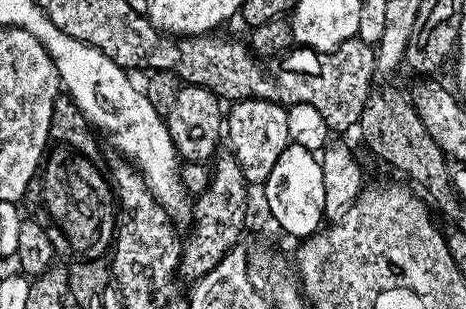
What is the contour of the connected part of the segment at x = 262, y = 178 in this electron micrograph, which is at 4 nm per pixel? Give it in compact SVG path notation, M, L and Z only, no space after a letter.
M235 100L229 105L224 116L224 132L230 136L229 151L236 158L244 174L247 185L265 185L272 166L280 159L280 154L289 146L288 114L286 108L271 100Z

